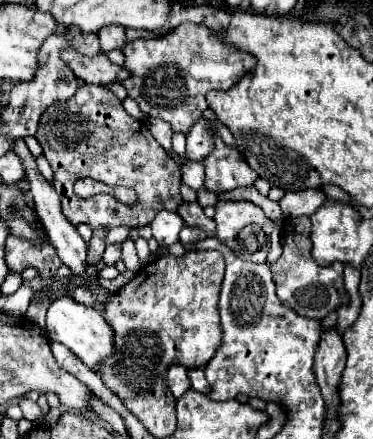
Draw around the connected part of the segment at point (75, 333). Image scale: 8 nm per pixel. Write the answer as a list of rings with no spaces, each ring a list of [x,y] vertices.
[[[70,296],[54,300],[46,314],[46,334],[50,340],[64,344],[70,348],[90,370],[96,372],[96,366],[102,364],[114,352],[114,332],[112,326],[102,318],[98,310],[92,306],[84,306],[74,302]]]

